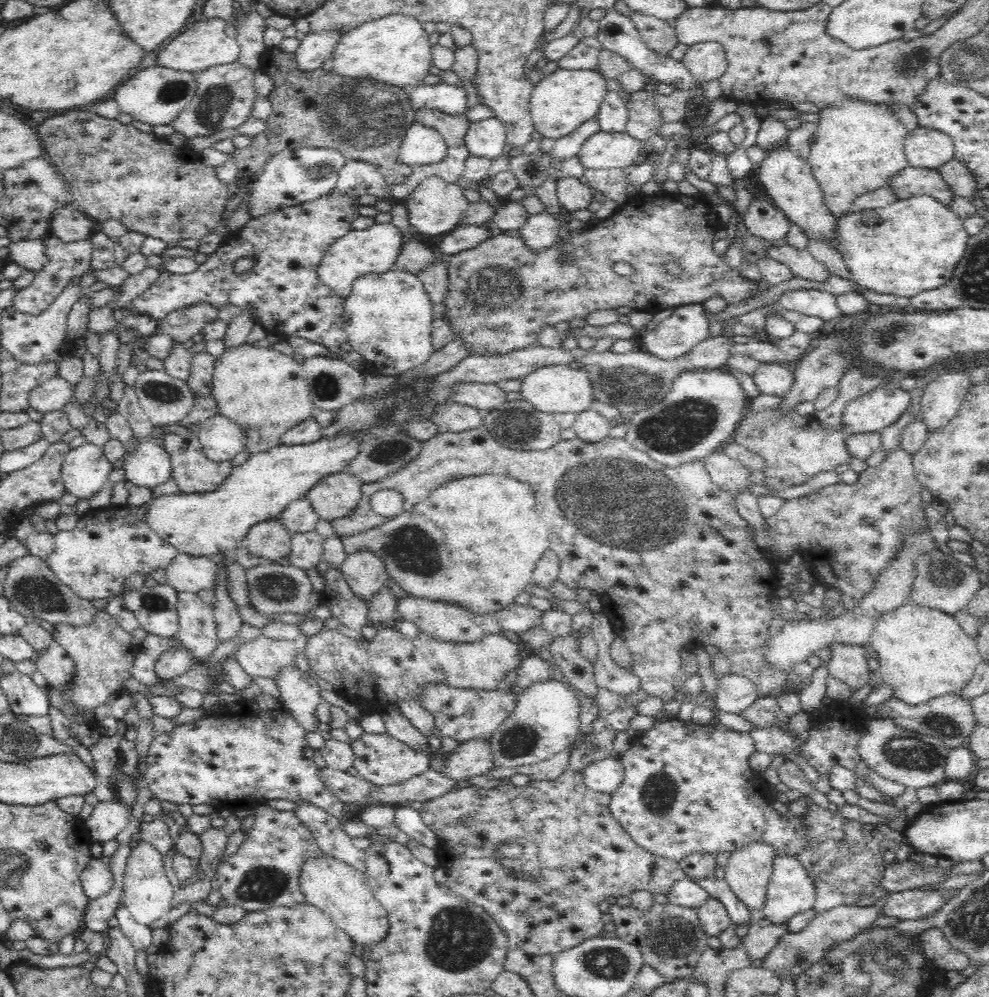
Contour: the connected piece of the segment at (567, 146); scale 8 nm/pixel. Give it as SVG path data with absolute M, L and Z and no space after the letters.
M594 116L594 118L590 118L588 122L581 124L574 132L570 132L568 136L556 139L556 143L551 150L551 160L553 160L553 164L560 164L560 162L564 162L564 160L568 160L568 158L577 156L578 152L580 152L580 148L582 148L582 144L584 144L590 136L594 136L594 134L600 131L601 128L598 119Z

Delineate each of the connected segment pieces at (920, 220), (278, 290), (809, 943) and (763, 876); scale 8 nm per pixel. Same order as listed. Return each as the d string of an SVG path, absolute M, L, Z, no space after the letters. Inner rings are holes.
M922 195L898 199L884 208L872 208L858 213L849 212L846 216L838 218L836 250L842 255L851 272L851 280L861 287L880 294L896 294L910 299L924 290L934 290L950 282L952 272L956 270L960 258L966 252L968 236L970 234L964 228L964 219L933 196ZM872 216L876 218L876 228L864 226L862 220L868 220Z
M332 190L327 195L316 200L304 201L296 206L282 207L278 212L251 218L239 232L229 232L218 250L208 257L204 264L190 274L172 274L162 271L160 277L149 290L136 298L123 310L148 314L152 319L160 322L172 312L183 310L185 307L199 303L208 303L218 311L229 304L237 306L243 313L254 311L254 322L272 335L297 336L308 341L317 342L330 347L339 347L348 342L348 334L343 328L345 299L334 293L320 278L319 267L323 257L331 248L330 244L338 238L346 236L352 231L352 222L360 216L358 208L363 206L357 196L345 195L338 190ZM246 256L253 256L257 263L246 274L234 272L235 262Z
M882 903L865 907L858 907L855 904L837 906L817 913L808 926L800 932L784 934L768 956L762 960L761 966L778 973L782 980L786 977L797 980L798 976L808 970L811 964L818 962L826 951L829 951L835 944L850 940L854 935L860 934L874 924L874 920L879 916L882 916Z
M752 842L729 857L725 866L726 883L750 910L764 908L776 856L771 844Z

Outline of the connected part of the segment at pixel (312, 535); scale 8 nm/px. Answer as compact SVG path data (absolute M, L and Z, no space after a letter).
M316 531L302 532L291 536L292 550L288 554L292 566L308 569L318 566L324 558L325 539Z

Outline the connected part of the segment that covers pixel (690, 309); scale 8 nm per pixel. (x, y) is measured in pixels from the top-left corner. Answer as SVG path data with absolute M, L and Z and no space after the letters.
M703 304L676 307L674 313L652 331L643 331L644 350L662 360L686 356L702 340L710 338L710 323Z

